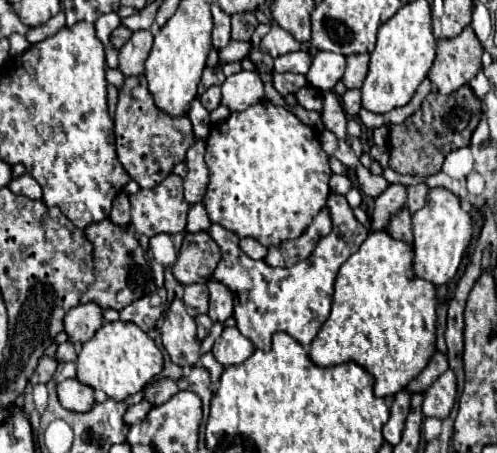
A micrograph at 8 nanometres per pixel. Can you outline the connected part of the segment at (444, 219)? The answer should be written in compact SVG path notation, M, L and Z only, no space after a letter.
M432 188L428 202L422 210L412 216L414 228L414 274L422 280L432 282L434 286L446 284L454 278L460 260L472 240L472 220L470 214L460 208L458 196L446 188Z

